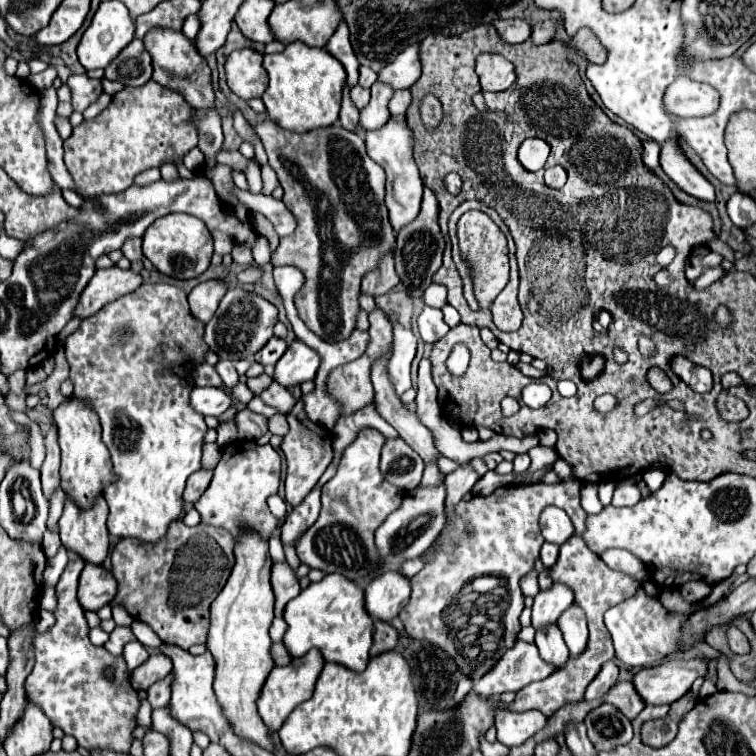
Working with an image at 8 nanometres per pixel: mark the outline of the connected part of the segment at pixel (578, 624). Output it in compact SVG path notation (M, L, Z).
M573 603L569 609L565 609L563 615L557 619L557 627L563 633L569 653L573 657L579 655L587 643L587 621L585 621L585 613L581 611L581 607Z

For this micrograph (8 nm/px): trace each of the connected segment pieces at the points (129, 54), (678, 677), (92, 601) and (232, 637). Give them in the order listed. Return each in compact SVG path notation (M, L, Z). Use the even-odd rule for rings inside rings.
M133 39L119 55L105 67L105 77L123 85L139 87L151 79L151 55L141 39Z
M703 659L693 661L665 661L657 667L647 667L635 673L633 685L643 703L647 705L671 705L681 699L697 677L705 677L707 663Z
M85 565L79 577L79 603L85 611L99 611L109 605L117 593L115 577L99 565Z
M243 529L235 543L235 565L231 577L211 605L211 629L207 639L207 649L213 653L217 663L213 687L227 719L239 737L245 737L269 751L273 751L273 741L269 729L265 729L267 725L257 715L257 699L267 675L275 667L269 655L269 627L275 603L271 591L271 567L269 543L263 541L259 533Z

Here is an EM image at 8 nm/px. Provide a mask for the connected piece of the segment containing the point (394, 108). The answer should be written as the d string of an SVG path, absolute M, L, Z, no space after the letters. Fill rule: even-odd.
M407 89L395 91L393 97L391 97L391 101L389 101L389 111L391 111L391 115L405 115L409 103L411 103L411 93L409 93Z

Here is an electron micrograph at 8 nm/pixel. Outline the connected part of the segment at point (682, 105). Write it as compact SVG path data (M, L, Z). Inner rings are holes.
M675 77L675 81L665 89L663 105L667 113L675 117L703 117L717 111L719 93L707 83L697 83L689 77Z

